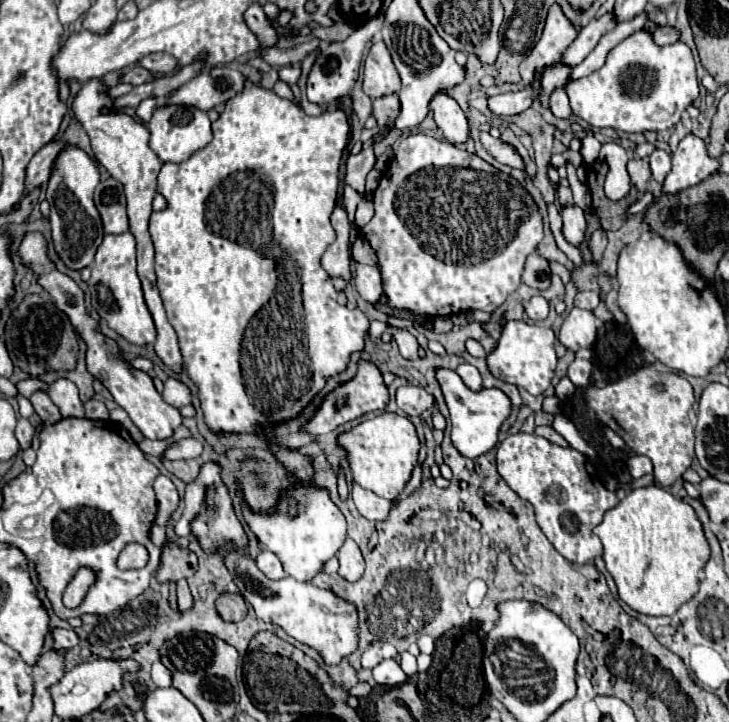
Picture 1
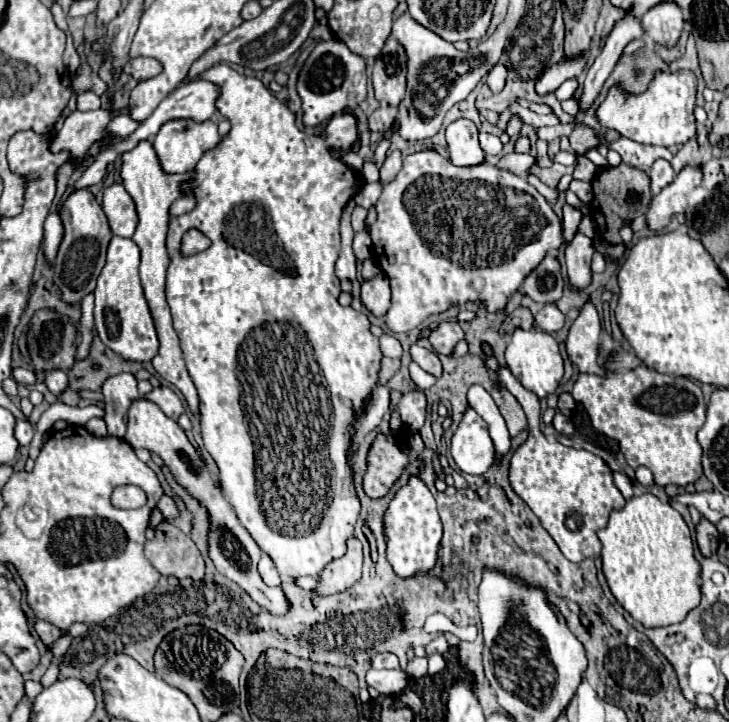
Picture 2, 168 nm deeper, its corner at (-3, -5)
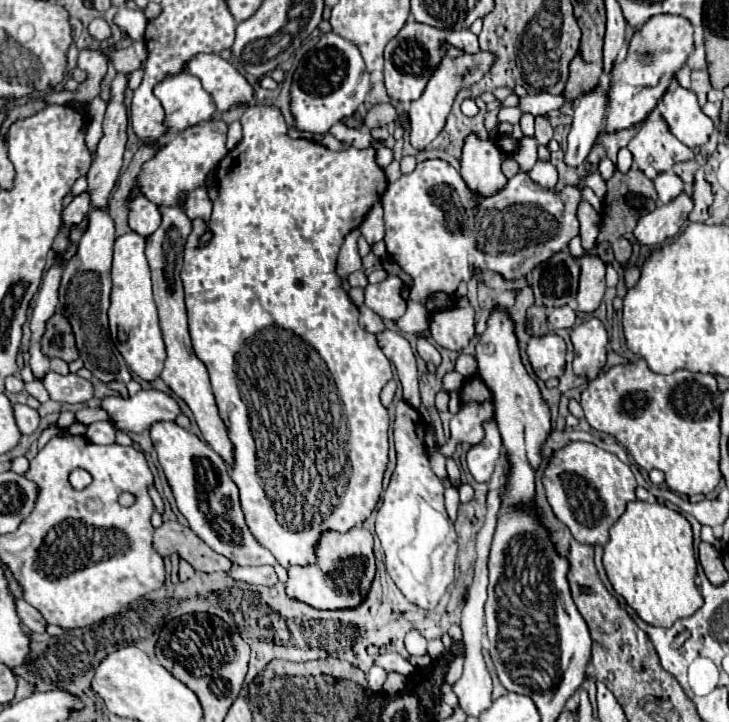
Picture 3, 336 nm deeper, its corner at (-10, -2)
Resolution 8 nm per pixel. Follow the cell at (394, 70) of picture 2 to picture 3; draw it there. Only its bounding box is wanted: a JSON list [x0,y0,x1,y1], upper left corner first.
[385,18,479,102]

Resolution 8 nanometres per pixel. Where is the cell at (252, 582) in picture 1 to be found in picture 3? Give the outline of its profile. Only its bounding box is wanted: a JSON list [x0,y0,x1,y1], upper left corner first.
[149,422,275,566]

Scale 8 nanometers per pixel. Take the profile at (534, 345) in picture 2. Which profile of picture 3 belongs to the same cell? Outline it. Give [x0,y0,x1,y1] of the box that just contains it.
[527,334,565,380]

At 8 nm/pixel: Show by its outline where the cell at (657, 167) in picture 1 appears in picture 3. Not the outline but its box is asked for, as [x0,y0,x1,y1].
[655,172,685,204]

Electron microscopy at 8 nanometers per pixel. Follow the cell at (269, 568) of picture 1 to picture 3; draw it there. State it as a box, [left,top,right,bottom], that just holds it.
[227,566,277,586]

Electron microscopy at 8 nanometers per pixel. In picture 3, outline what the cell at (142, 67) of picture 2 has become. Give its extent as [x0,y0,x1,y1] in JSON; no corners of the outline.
[103,42,147,72]

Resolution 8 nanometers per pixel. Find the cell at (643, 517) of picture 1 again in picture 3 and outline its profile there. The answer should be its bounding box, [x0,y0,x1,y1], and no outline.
[603,500,703,628]

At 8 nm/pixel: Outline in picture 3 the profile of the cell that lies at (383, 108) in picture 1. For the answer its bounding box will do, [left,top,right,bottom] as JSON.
[363,104,397,128]

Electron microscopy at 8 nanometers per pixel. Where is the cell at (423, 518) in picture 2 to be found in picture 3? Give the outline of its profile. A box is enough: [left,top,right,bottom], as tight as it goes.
[375,400,457,610]

